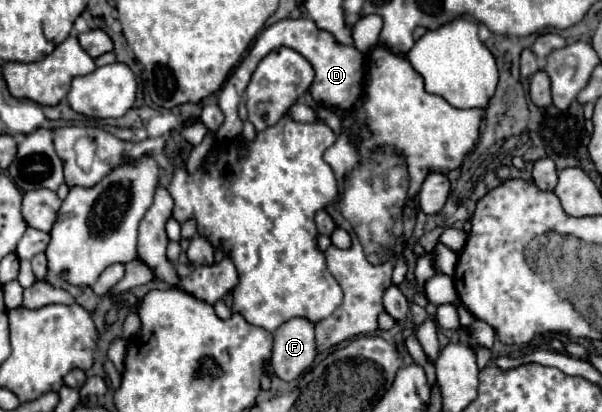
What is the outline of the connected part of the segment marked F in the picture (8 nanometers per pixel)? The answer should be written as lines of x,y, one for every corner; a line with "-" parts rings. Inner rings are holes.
291,318
273,332
271,368
281,380
295,380
315,356
313,324
307,318

